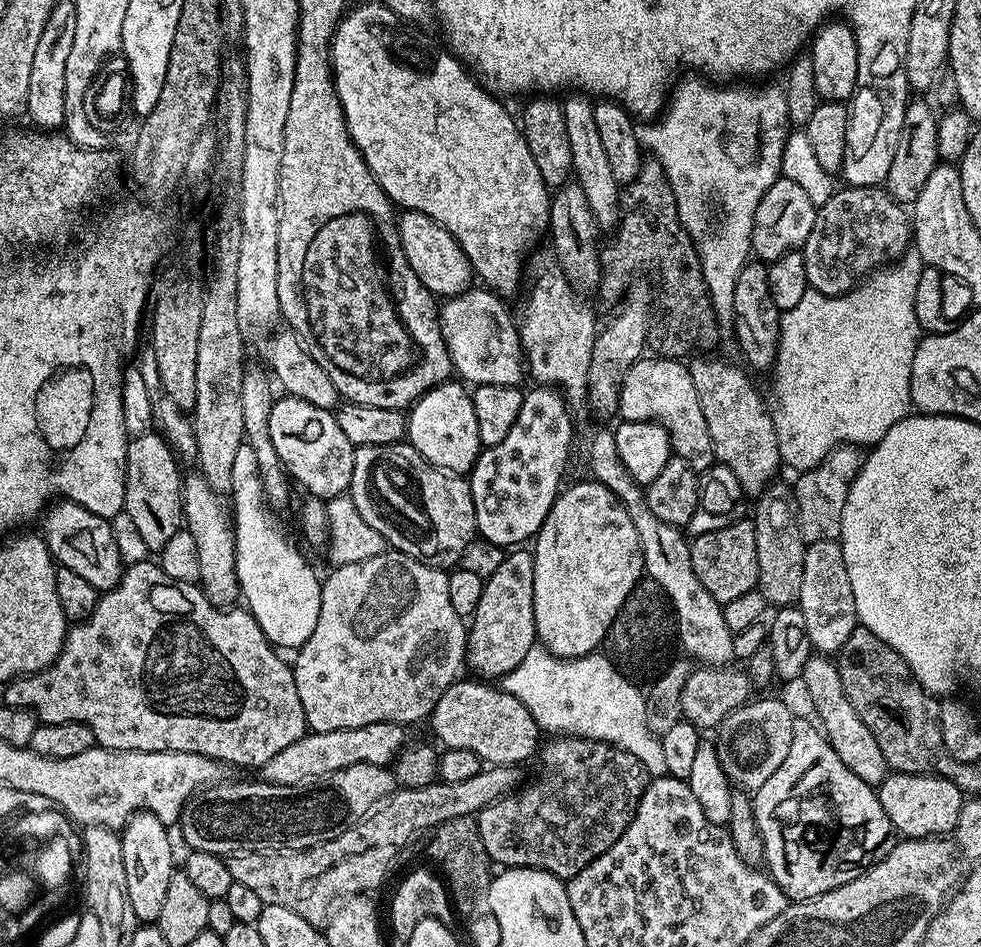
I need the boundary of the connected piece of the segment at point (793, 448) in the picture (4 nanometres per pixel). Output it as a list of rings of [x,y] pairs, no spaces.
[[[909,250],[895,262],[889,262],[876,269],[875,272],[864,277],[856,287],[840,296],[827,296],[815,290],[802,294],[798,306],[788,312],[780,313],[780,341],[776,351],[776,362],[770,369],[772,375],[772,400],[774,407],[771,409],[772,421],[776,427],[778,450],[780,459],[785,465],[796,468],[797,473],[805,472],[807,468],[818,466],[830,450],[839,444],[855,444],[857,446],[871,446],[877,444],[898,422],[902,422],[913,411],[912,395],[910,394],[910,370],[914,366],[914,350],[920,345],[922,329],[918,322],[918,314],[914,314],[914,293],[918,290],[918,278],[922,278],[922,270],[926,267],[920,253]]]

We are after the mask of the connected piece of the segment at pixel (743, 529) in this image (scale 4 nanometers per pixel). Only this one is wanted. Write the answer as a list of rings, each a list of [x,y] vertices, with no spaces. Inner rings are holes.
[[[741,518],[725,528],[697,536],[691,541],[690,547],[698,582],[710,590],[721,606],[756,588],[758,545],[754,542],[754,523],[751,519]]]

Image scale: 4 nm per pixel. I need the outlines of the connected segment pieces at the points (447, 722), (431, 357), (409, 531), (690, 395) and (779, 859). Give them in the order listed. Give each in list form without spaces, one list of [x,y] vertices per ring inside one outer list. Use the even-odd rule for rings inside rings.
[[[476,678],[464,679],[457,679],[455,684],[451,684],[442,698],[438,698],[432,711],[430,725],[433,734],[441,740],[441,745],[454,750],[470,750],[470,754],[478,754],[480,761],[488,766],[520,766],[523,760],[531,756],[533,759],[542,744],[542,730],[530,710],[526,710],[526,706],[522,706],[522,702],[504,691],[503,687],[491,688],[488,685],[491,683]]]
[[[418,274],[410,276],[410,286],[414,286],[414,294],[408,294],[410,300],[406,302],[400,320],[409,332],[410,338],[415,341],[420,340],[420,344],[424,344],[424,364],[420,364],[420,372],[416,372],[416,376],[408,376],[408,380],[392,380],[392,384],[360,384],[360,380],[352,380],[352,376],[344,376],[344,372],[334,368],[332,370],[334,390],[338,390],[341,401],[358,406],[382,406],[386,410],[395,408],[408,410],[428,391],[445,383],[453,375],[452,359],[440,329],[437,297],[433,296],[430,290],[426,290],[426,286],[422,286]]]
[[[407,442],[356,448],[350,495],[358,514],[382,534],[389,549],[431,568],[457,567],[463,552],[477,539],[469,481],[463,475],[435,468]]]
[[[641,358],[626,370],[624,381],[620,384],[620,402],[618,416],[621,421],[629,420],[652,420],[668,432],[672,442],[672,450],[690,465],[693,470],[700,474],[713,466],[716,460],[714,454],[714,442],[710,442],[710,429],[706,426],[706,417],[702,415],[702,406],[698,402],[698,390],[694,390],[694,378],[688,372],[688,364],[676,358],[655,358],[648,360]]]
[[[793,719],[794,734],[790,734],[786,759],[751,797],[764,847],[763,863],[768,864],[766,872],[792,902],[813,900],[838,886],[846,886],[846,882],[858,878],[867,868],[886,858],[894,843],[894,829],[890,818],[886,818],[886,810],[882,810],[877,789],[846,770],[823,731],[809,720]]]

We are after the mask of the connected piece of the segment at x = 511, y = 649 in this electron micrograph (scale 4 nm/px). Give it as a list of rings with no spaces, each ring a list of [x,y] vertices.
[[[512,550],[505,555],[504,561],[485,579],[482,599],[478,601],[478,610],[470,618],[468,628],[468,651],[466,664],[473,668],[480,678],[502,678],[530,650],[537,647],[536,623],[534,622],[534,562],[531,551]]]

